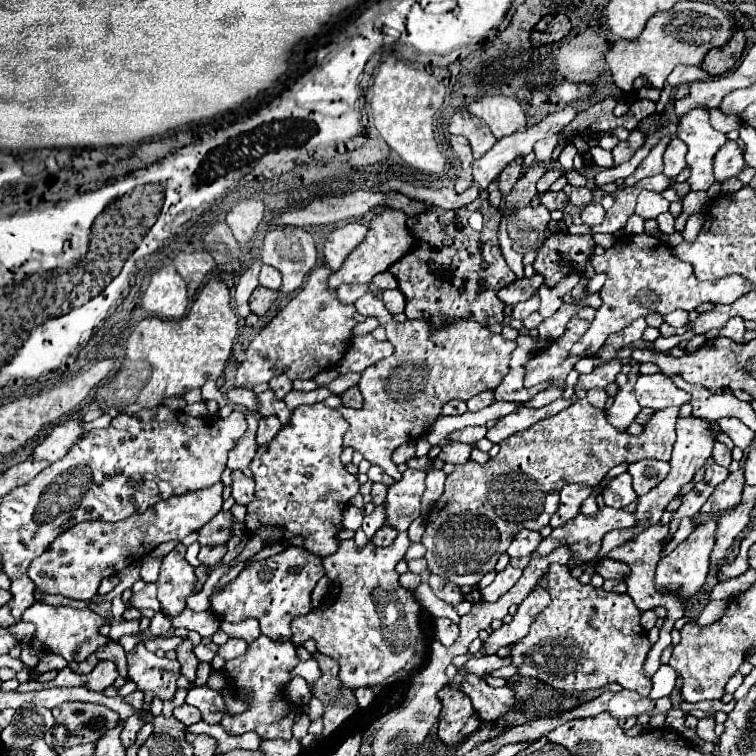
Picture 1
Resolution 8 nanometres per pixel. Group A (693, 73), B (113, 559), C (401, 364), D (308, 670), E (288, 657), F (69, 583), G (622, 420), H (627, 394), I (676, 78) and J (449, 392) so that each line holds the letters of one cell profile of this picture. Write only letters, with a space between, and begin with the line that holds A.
A I
B F
C J
D
E
G H

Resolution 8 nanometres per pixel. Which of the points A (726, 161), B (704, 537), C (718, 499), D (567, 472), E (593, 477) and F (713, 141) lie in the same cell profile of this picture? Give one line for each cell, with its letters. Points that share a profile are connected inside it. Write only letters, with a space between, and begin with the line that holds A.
A
B
C
D E
F

